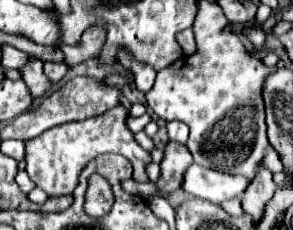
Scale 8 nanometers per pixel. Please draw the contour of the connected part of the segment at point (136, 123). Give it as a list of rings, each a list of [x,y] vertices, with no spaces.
[[[146,113],[142,117],[128,117],[128,127],[132,133],[138,133],[138,131],[144,131],[144,127],[152,121],[152,117]]]

